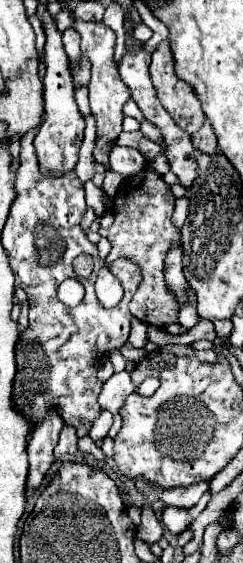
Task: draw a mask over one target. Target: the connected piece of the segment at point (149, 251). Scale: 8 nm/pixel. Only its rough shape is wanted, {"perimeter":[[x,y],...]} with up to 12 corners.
{"perimeter":[[142,170],[114,198],[106,264],[134,258],[142,282],[130,312],[178,320],[164,254],[180,240],[170,186]]}

